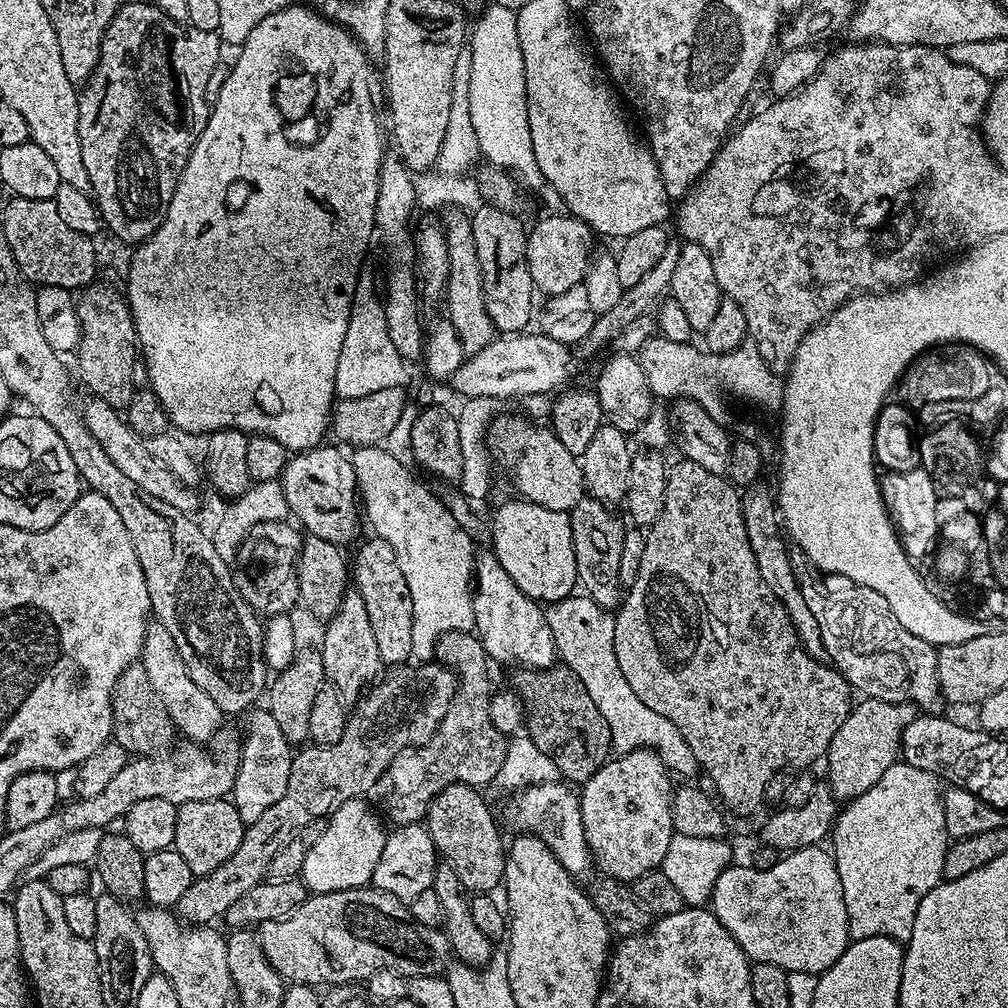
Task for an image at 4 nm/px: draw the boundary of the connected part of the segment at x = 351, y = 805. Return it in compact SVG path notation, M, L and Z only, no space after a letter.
M363 797L344 802L329 816L323 834L307 852L301 879L311 893L365 887L372 879L387 836L379 813Z

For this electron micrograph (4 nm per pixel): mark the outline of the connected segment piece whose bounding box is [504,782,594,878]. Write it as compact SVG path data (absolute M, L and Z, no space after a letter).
M545 782L543 784L529 784L521 787L516 796L504 808L504 816L516 834L527 834L542 838L546 846L562 862L562 866L569 874L577 878L589 867L593 867L592 852L588 849L586 834L582 830L582 810L580 797L567 783Z

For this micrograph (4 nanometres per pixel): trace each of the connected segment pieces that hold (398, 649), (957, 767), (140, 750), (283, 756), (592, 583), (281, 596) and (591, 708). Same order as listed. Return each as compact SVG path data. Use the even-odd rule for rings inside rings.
M373 535L372 540L360 544L355 549L354 556L364 556L356 560L360 566L388 566L380 570L360 570L358 574L350 574L354 581L355 591L362 594L362 602L366 602L366 614L370 614L370 627L374 629L374 639L378 642L378 654L381 661L388 666L399 666L413 655L412 623L414 622L414 606L410 598L410 586L406 586L406 578L400 568L394 568L390 562L384 562L390 554L380 554L376 550L394 550L390 542L381 536Z
M918 714L910 726L904 728L900 736L900 751L903 763L918 766L918 770L931 772L941 781L963 782L984 766L984 760L990 760L990 734L979 727L967 728L956 720L947 720L944 716Z
M139 662L132 664L114 686L111 739L119 744L125 753L151 756L163 753L173 743L172 736L174 737L172 719L166 706L162 706L162 698L158 698L154 686L150 686L150 677L143 666Z
M252 710L248 716L248 736L243 737L240 745L240 769L236 772L236 780L232 784L230 799L238 810L242 822L247 826L258 822L282 794L286 794L286 782L290 782L290 766L294 755L293 745L278 730L278 722L267 710Z
M580 499L572 507L570 526L574 538L574 562L579 587L598 606L607 610L616 610L622 603L622 585L618 578L618 566L622 559L622 538L626 524L623 524L611 510L613 509L607 503L600 500Z
M267 520L241 542L234 561L234 579L236 589L242 599L257 614L284 614L297 607L300 599L296 563L300 557L302 532L295 523L283 520ZM289 523L289 524L288 524ZM266 612L266 613L264 613Z
M553 666L543 670L521 668L513 673L511 687L525 707L526 734L532 739L534 746L538 746L538 750L542 750L542 754L546 754L546 758L554 762L557 773L565 781L583 786L604 765L604 761L609 759L612 748L610 729L606 726L606 721L598 712L598 708L594 706L593 699L587 694L585 686L565 666Z

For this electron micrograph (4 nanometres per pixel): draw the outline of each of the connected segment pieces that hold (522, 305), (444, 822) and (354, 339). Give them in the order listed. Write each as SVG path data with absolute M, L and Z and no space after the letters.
M487 202L481 205L477 212L471 213L471 217L474 246L478 246L478 266L482 266L482 290L486 298L486 310L490 313L490 322L494 322L497 333L519 334L534 320L534 289L530 266L526 266L526 224L515 216L515 211Z
M451 784L446 786L433 798L428 807L426 827L434 842L437 853L443 863L450 864L458 874L465 892L469 894L492 894L504 883L504 858L506 855L506 840L500 837L496 829L496 820L488 809L486 801L480 797L481 789L470 784Z
M361 271L360 280L354 290L350 322L346 326L346 338L342 338L342 351L338 356L338 367L335 375L336 394L339 399L362 398L375 391L390 389L391 386L402 386L405 383L407 363L398 354L384 313L384 300L376 293L376 280L368 273Z

